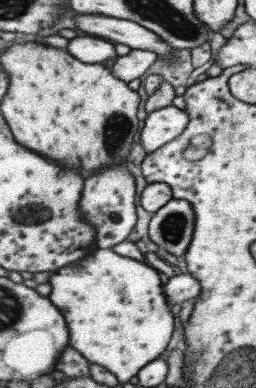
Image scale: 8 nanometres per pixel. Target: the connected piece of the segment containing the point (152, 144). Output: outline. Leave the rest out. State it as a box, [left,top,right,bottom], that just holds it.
[139,105,189,154]

